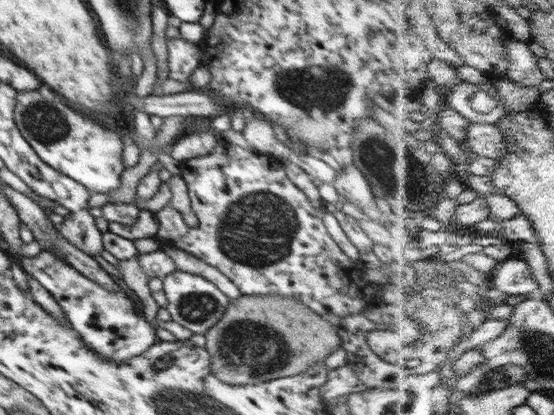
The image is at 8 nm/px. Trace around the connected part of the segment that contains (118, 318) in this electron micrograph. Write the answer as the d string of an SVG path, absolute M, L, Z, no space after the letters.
M42 250L36 257L18 257L16 261L23 271L31 274L51 293L79 337L103 359L114 362L130 360L147 352L159 340L144 316L144 310L137 313L133 301L121 289L107 290L99 286L47 250Z

